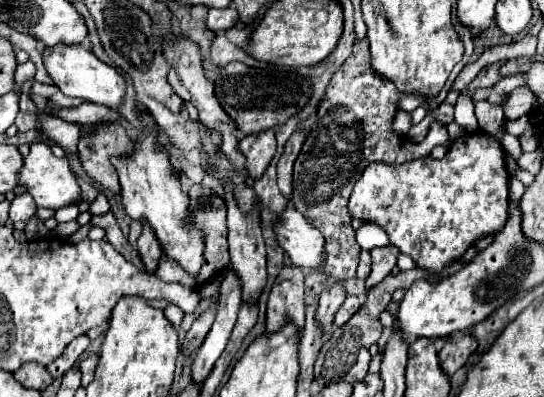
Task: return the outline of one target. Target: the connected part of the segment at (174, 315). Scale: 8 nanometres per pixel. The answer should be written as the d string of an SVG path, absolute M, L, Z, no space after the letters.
M168 305L168 307L164 309L164 313L168 315L168 321L178 329L180 323L182 323L182 319L184 319L184 311L182 311L180 307L176 307L176 305Z

